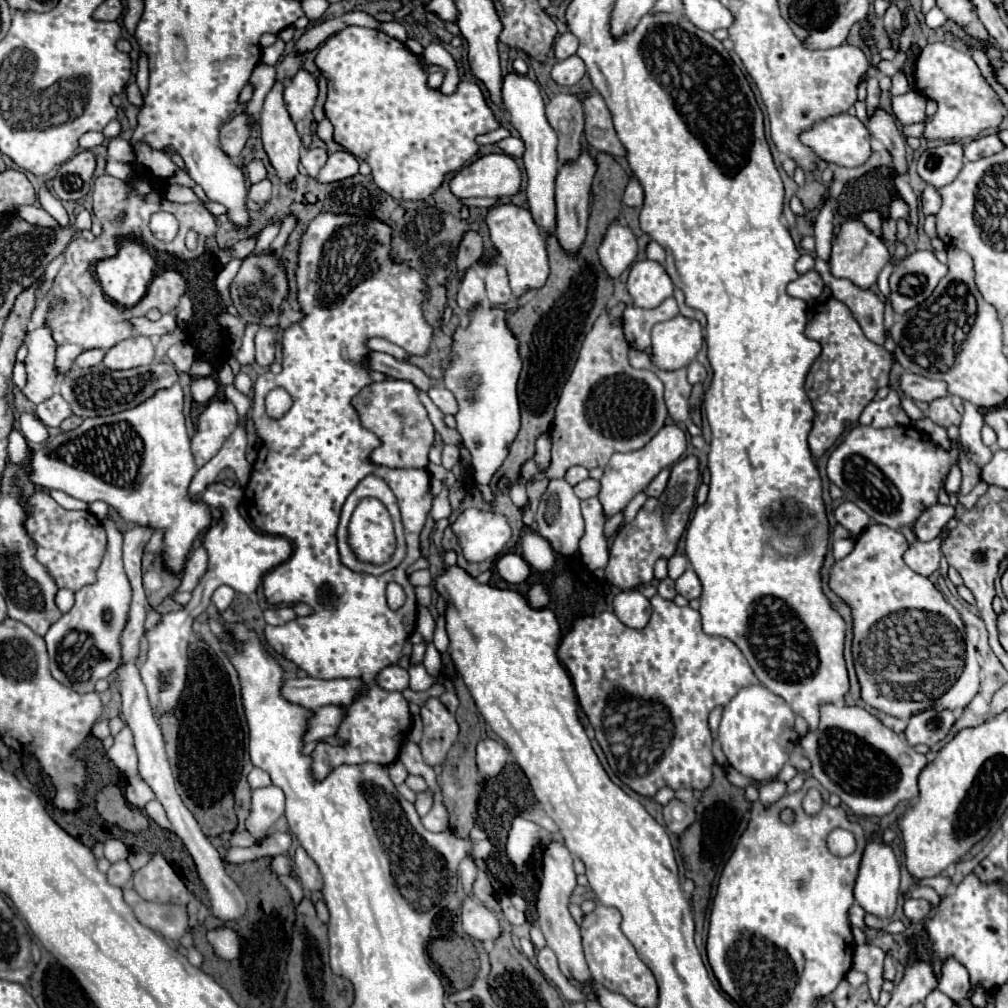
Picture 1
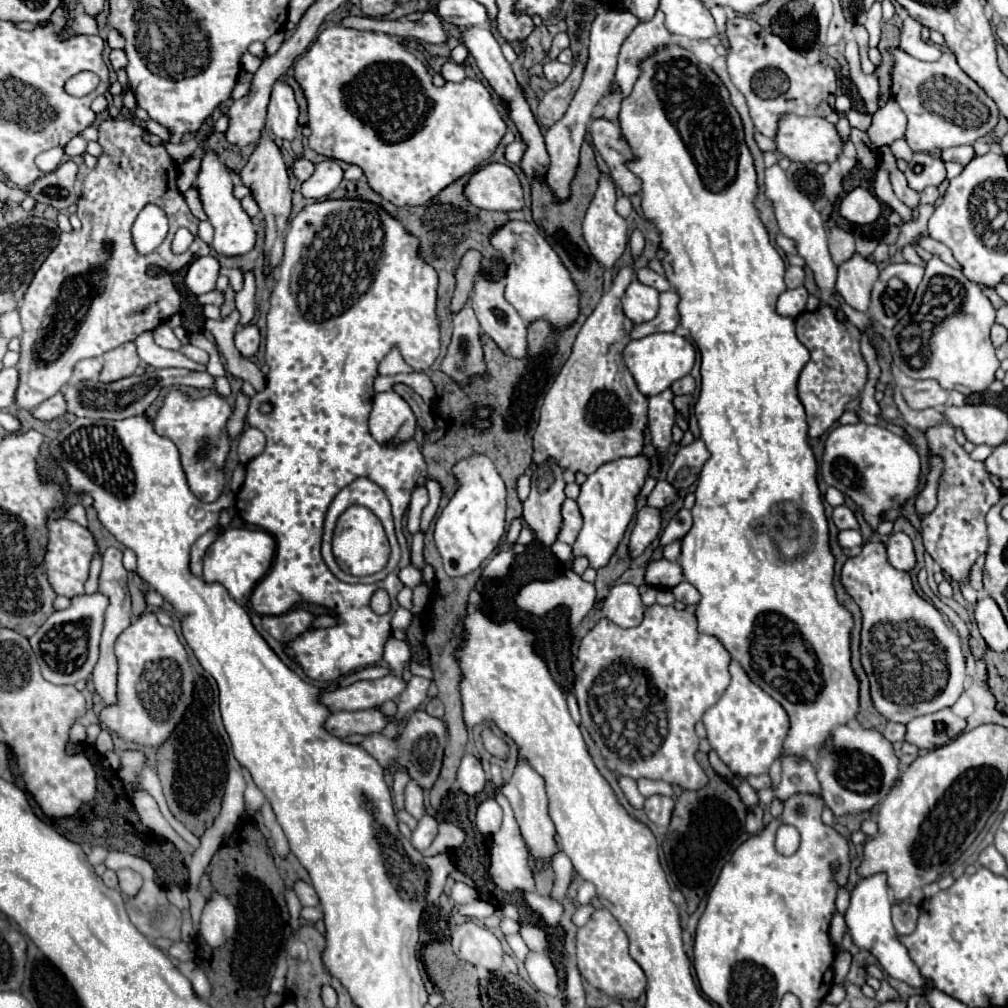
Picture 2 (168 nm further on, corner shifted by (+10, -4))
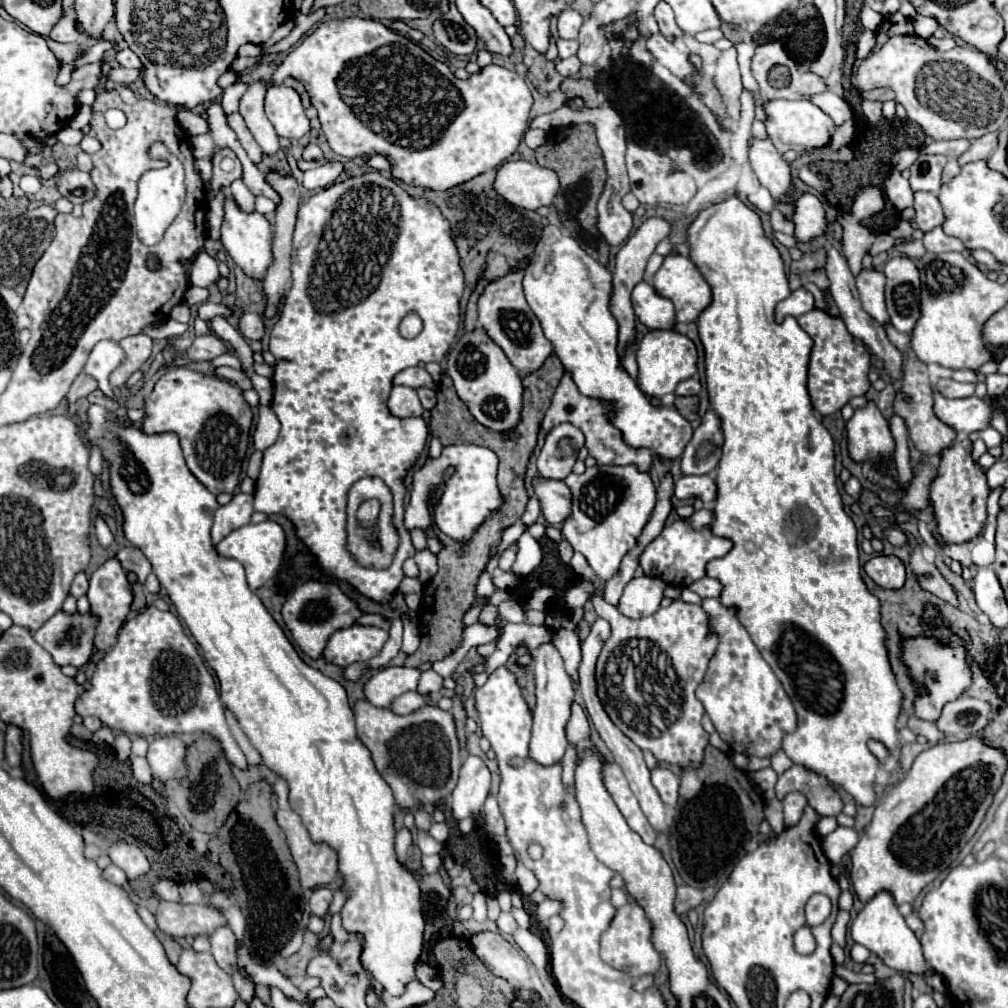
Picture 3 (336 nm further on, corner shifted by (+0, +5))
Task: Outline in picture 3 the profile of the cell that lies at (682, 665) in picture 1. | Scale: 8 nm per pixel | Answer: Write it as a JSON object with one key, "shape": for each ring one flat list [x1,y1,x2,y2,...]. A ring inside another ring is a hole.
{"shape":[[594,598,594,610,612,626,612,634,596,662,598,696,602,706,612,716,612,722,638,748,652,752,658,762,676,764,680,768,702,766,704,748,708,746,708,732,700,724,704,706,696,698,696,688,704,682,708,664,720,644,718,634,712,630,710,616,700,604,688,604,682,600,674,600,670,606,638,620,626,618,618,612,618,608,606,604,602,598],[628,662,630,668,646,668,644,676,640,676,640,670,636,670,636,680,640,680,636,684,636,692,642,698,644,708,624,708,626,696,622,694,620,684,612,684,608,680,624,678]]}

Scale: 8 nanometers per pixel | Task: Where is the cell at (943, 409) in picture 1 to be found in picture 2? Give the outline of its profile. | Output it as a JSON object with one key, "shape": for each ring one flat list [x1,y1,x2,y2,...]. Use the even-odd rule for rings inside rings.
{"shape":[[942,423,932,427,926,433,926,439,930,455,940,455,944,469,938,479,938,503,934,511,922,515,924,549,942,567,942,571,950,575,952,581,968,581,970,565,988,549,984,517,988,509,1000,499,1000,491,992,485,984,463,970,459,970,455,956,443,952,425]]}

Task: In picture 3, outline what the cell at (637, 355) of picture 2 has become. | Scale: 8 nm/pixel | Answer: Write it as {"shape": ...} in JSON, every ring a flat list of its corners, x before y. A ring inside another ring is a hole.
{"shape":[[650,330,638,342,636,360,638,360,638,388,656,398,674,392,678,382,692,378,698,370,696,344,686,334,680,334,678,330]]}

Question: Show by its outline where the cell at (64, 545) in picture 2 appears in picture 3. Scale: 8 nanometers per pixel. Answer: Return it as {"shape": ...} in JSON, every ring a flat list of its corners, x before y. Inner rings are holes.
{"shape":[[78,572,76,578,74,578,74,582,72,582,72,590,70,590,70,594,76,596,76,598,80,598,82,594,88,592,88,584,90,584,90,580,88,580,86,572]]}

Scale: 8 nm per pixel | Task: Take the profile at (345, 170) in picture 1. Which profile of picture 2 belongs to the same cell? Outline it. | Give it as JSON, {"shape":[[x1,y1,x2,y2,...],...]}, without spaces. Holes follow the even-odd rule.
{"shape":[[326,159,318,163,312,177,302,183,300,193,308,199,324,199,328,197,328,193,332,193,340,185,342,175,344,171,340,169,340,165,332,159]]}

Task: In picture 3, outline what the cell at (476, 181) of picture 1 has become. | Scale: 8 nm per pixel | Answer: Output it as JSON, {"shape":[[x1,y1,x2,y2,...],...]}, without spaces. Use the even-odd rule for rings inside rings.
{"shape":[[504,162,494,180,494,190,510,204,526,210,550,206,558,192,558,178,552,170,524,162]]}

